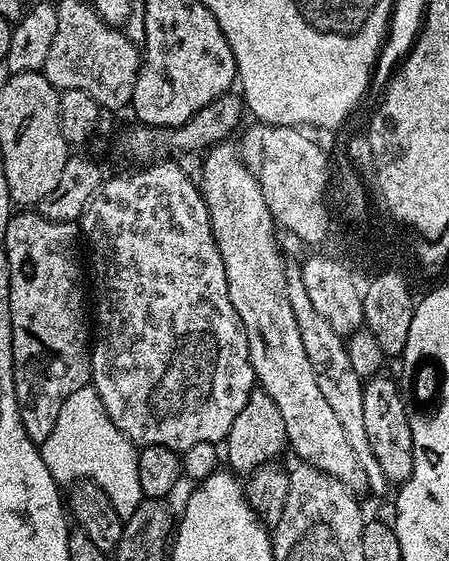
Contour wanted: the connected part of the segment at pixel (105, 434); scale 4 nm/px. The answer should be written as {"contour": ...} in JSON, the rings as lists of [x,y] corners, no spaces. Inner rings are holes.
{"contour":[[[92,384],[73,391],[73,395],[61,400],[61,412],[57,423],[49,431],[49,439],[41,442],[41,452],[49,475],[60,483],[71,483],[76,479],[92,481],[113,503],[117,515],[124,519],[133,515],[145,500],[138,478],[138,457],[140,450],[135,442],[124,435],[109,419],[101,399]]]}

